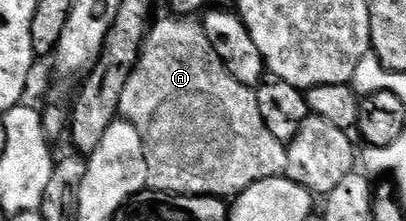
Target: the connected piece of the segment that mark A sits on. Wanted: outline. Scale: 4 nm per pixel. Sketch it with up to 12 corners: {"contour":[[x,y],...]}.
{"contour":[[203,21],[151,23],[119,117],[148,186],[231,199],[285,143]]}

